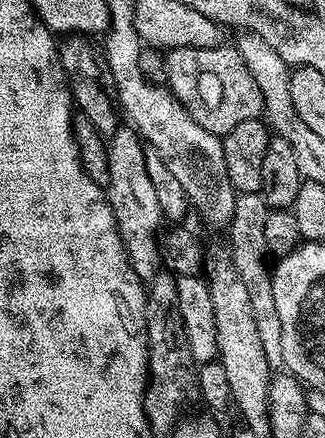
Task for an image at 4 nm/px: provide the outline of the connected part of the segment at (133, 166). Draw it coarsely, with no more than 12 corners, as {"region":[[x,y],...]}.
{"region":[[131,126],[106,144],[106,195],[141,282],[161,271],[162,217]]}

